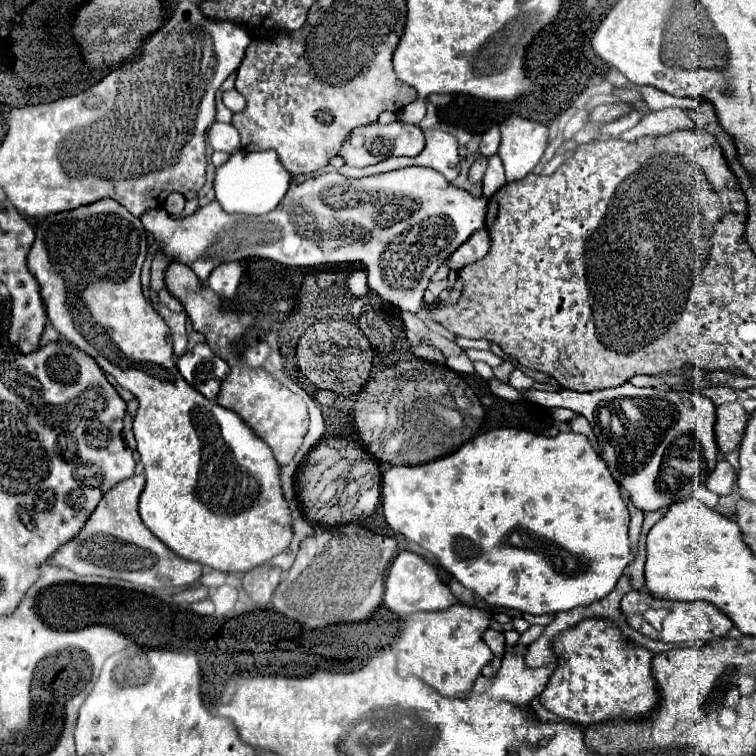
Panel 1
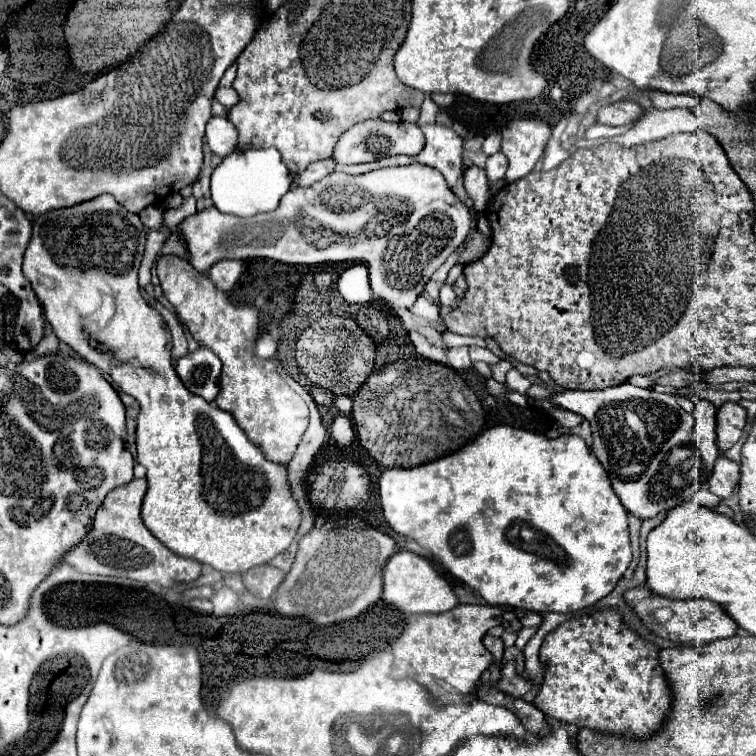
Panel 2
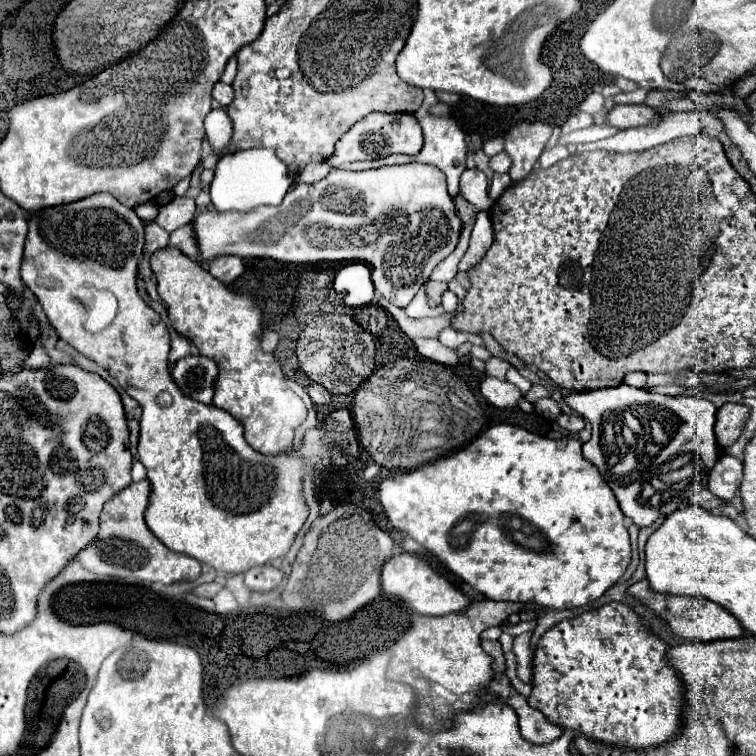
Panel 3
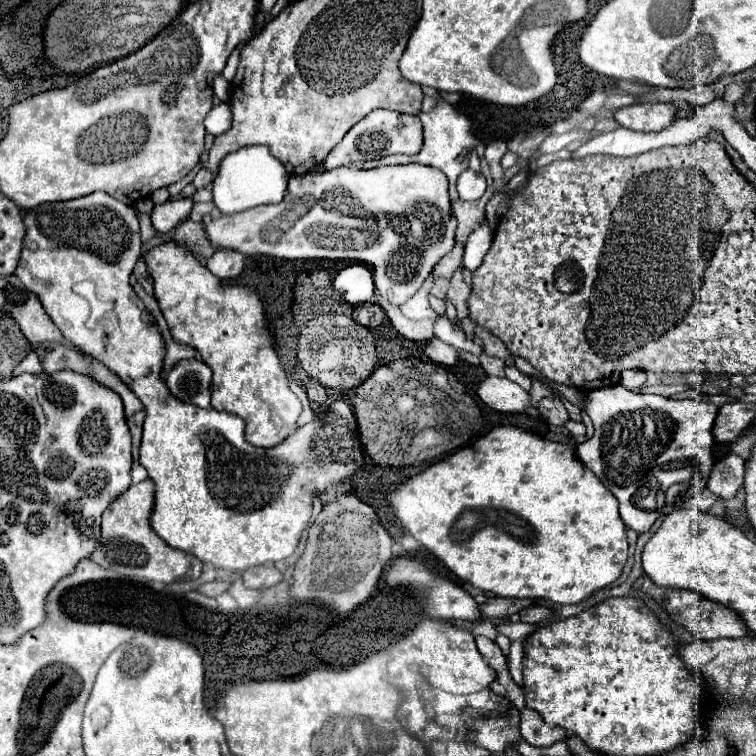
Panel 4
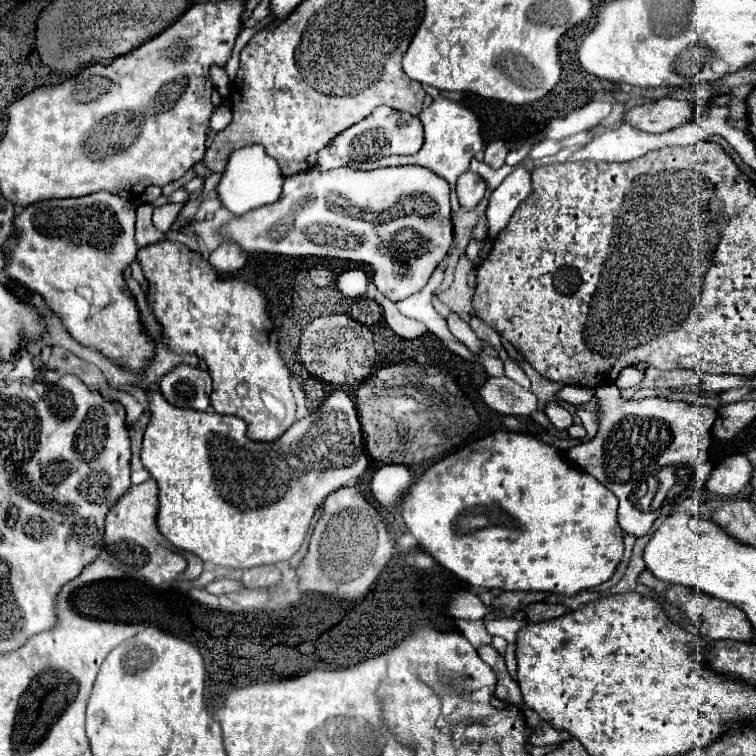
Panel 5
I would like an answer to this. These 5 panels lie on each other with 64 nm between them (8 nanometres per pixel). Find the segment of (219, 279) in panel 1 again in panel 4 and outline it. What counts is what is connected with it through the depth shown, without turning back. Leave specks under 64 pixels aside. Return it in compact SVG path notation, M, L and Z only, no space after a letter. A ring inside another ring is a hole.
M216 250L208 262L208 270L218 276L220 280L230 280L236 278L244 270L244 256L240 252L228 252L228 250Z

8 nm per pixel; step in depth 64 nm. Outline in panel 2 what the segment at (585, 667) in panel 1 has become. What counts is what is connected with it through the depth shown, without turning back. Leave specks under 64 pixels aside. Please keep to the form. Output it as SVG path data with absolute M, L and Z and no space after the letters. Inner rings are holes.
M616 610L582 614L576 620L568 620L564 628L556 628L548 640L544 640L544 680L534 698L534 706L546 716L576 724L578 728L588 726L600 732L614 732L632 738L646 738L660 728L664 714L668 712L668 684L664 686L664 676L660 676L660 664L656 664L658 648L636 632L632 632L620 618Z

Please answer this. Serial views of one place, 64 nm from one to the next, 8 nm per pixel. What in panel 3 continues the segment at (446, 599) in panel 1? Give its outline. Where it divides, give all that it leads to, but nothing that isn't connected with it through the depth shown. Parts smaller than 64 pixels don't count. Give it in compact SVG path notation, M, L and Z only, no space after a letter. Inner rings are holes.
M402 552L400 556L392 556L382 566L382 590L388 598L396 598L404 606L408 606L408 610L426 616L452 614L468 606L468 598L460 590L456 590L444 576L434 572L426 560L408 552Z

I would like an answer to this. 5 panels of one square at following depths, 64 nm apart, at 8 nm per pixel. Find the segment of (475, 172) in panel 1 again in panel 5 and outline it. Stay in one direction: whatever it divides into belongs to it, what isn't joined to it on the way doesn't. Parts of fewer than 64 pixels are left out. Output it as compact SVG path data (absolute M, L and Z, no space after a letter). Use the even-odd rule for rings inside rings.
M464 172L458 182L456 182L456 194L458 194L458 200L464 208L474 208L482 198L484 198L484 192L486 192L486 182L474 174L474 172Z

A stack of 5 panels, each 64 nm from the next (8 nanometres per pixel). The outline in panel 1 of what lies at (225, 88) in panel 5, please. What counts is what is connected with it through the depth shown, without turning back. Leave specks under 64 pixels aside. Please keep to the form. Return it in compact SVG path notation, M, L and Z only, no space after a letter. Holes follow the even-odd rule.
M230 90L230 92L224 92L224 104L232 110L232 112L242 112L246 108L246 100L240 92L236 90Z

